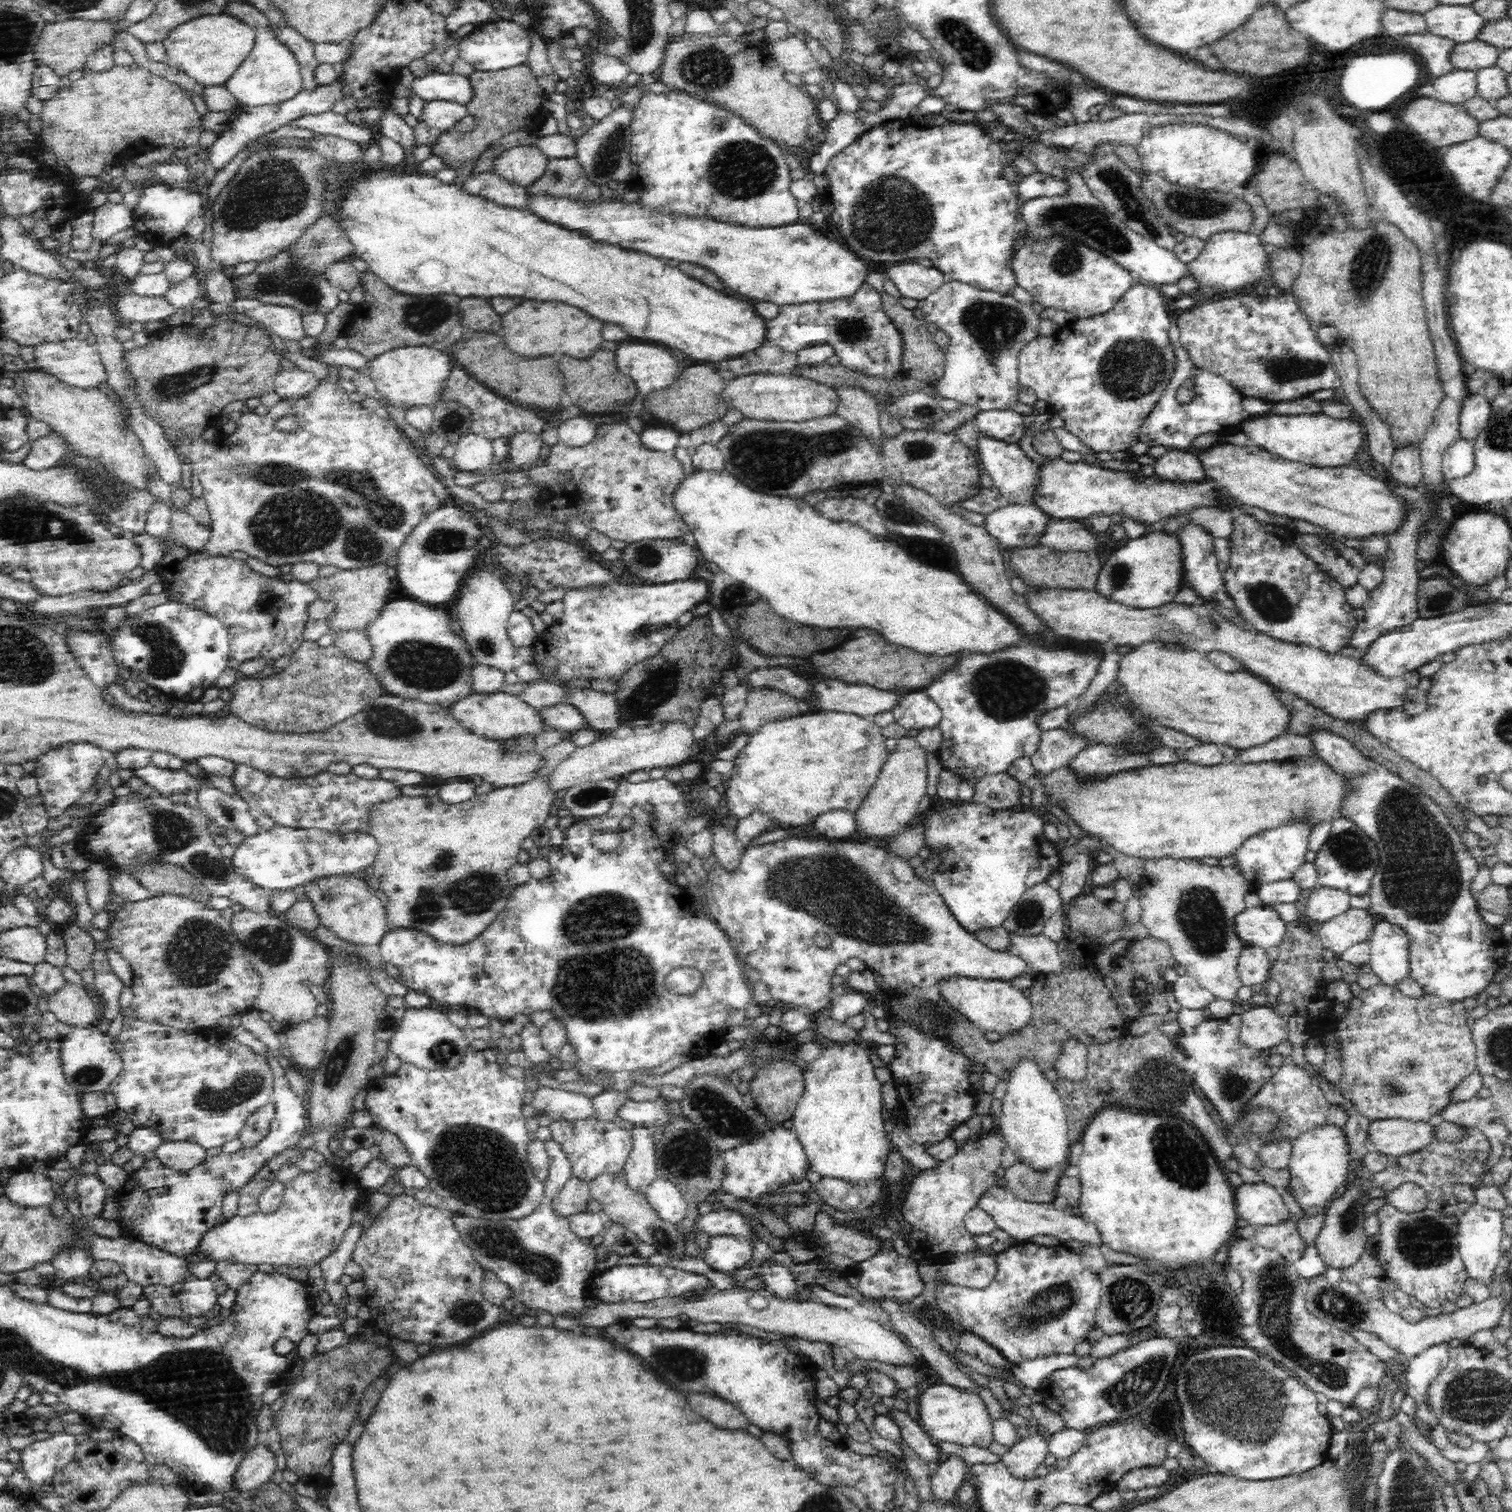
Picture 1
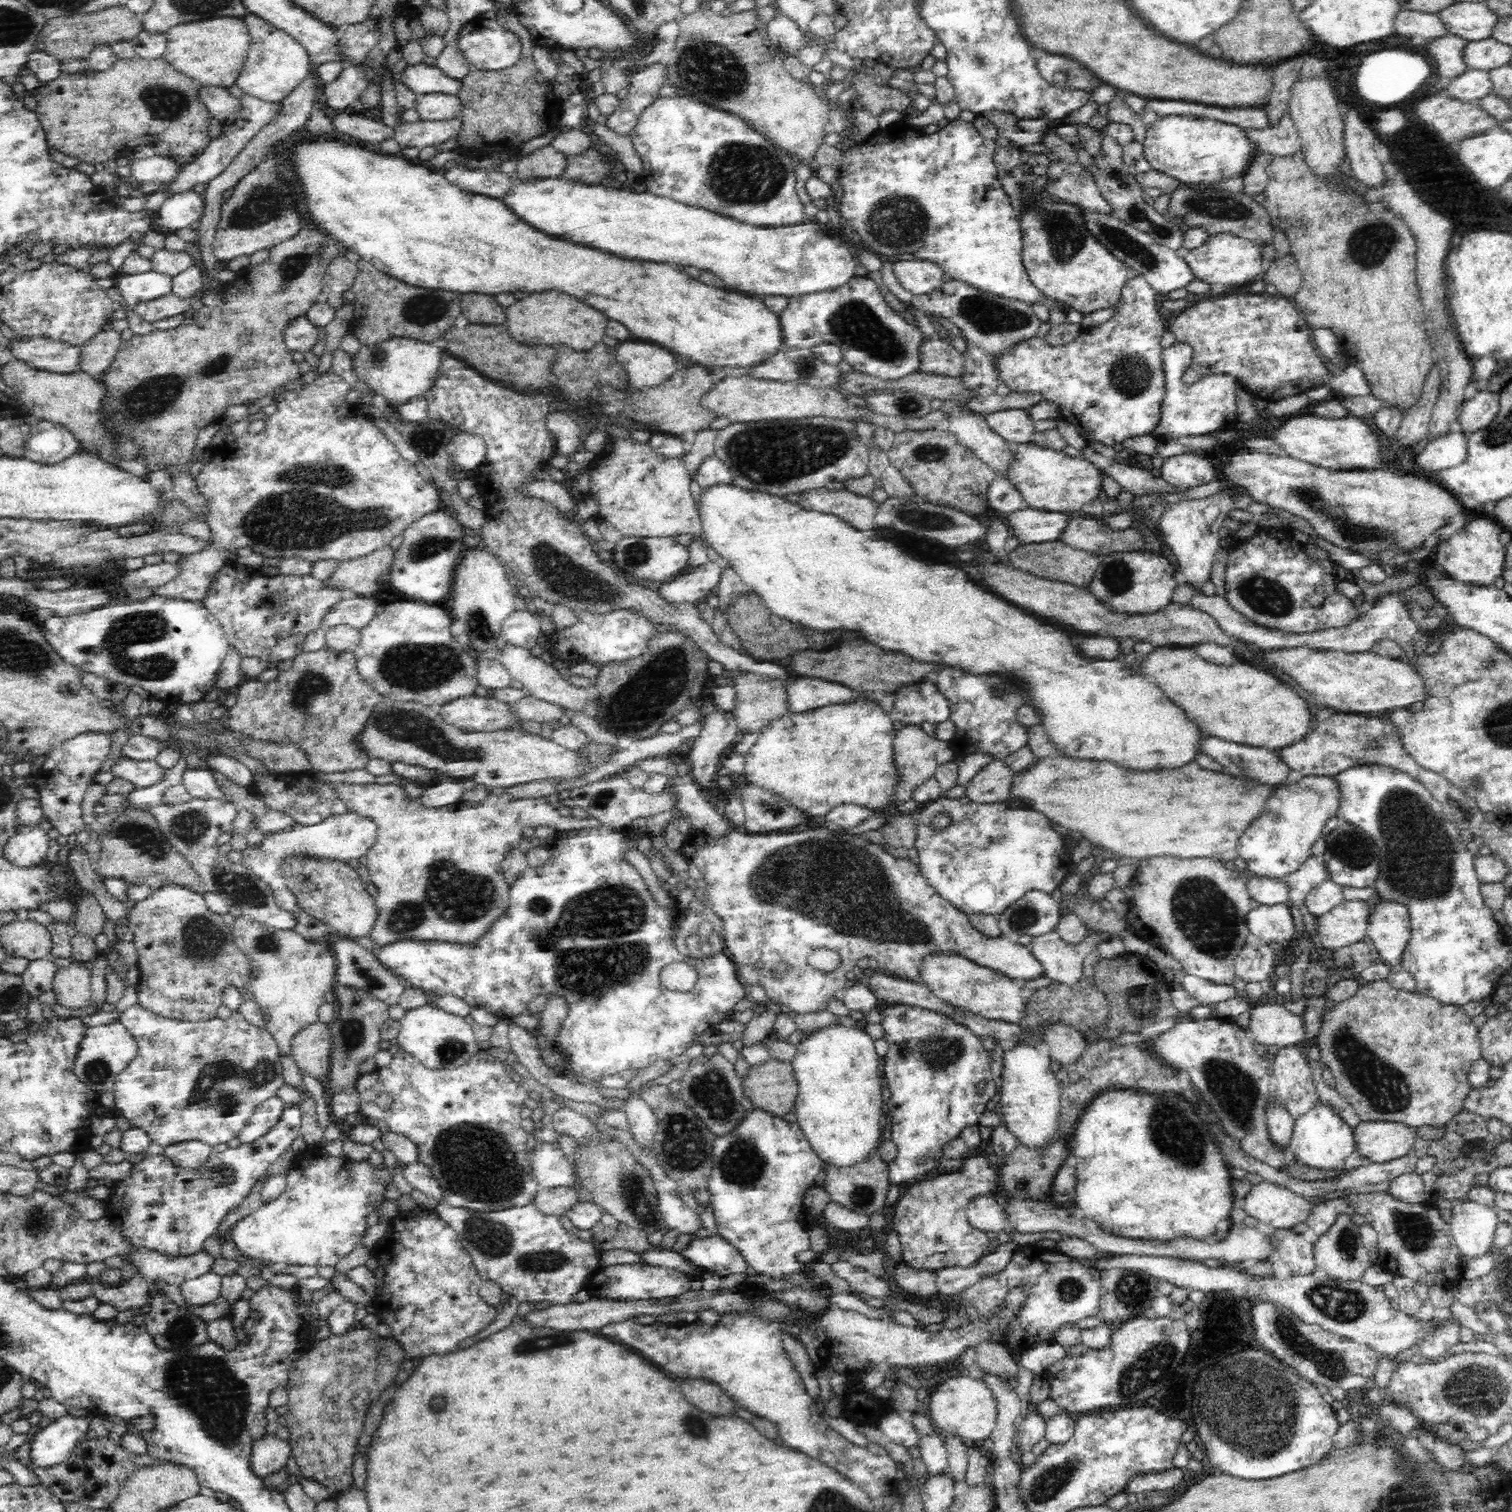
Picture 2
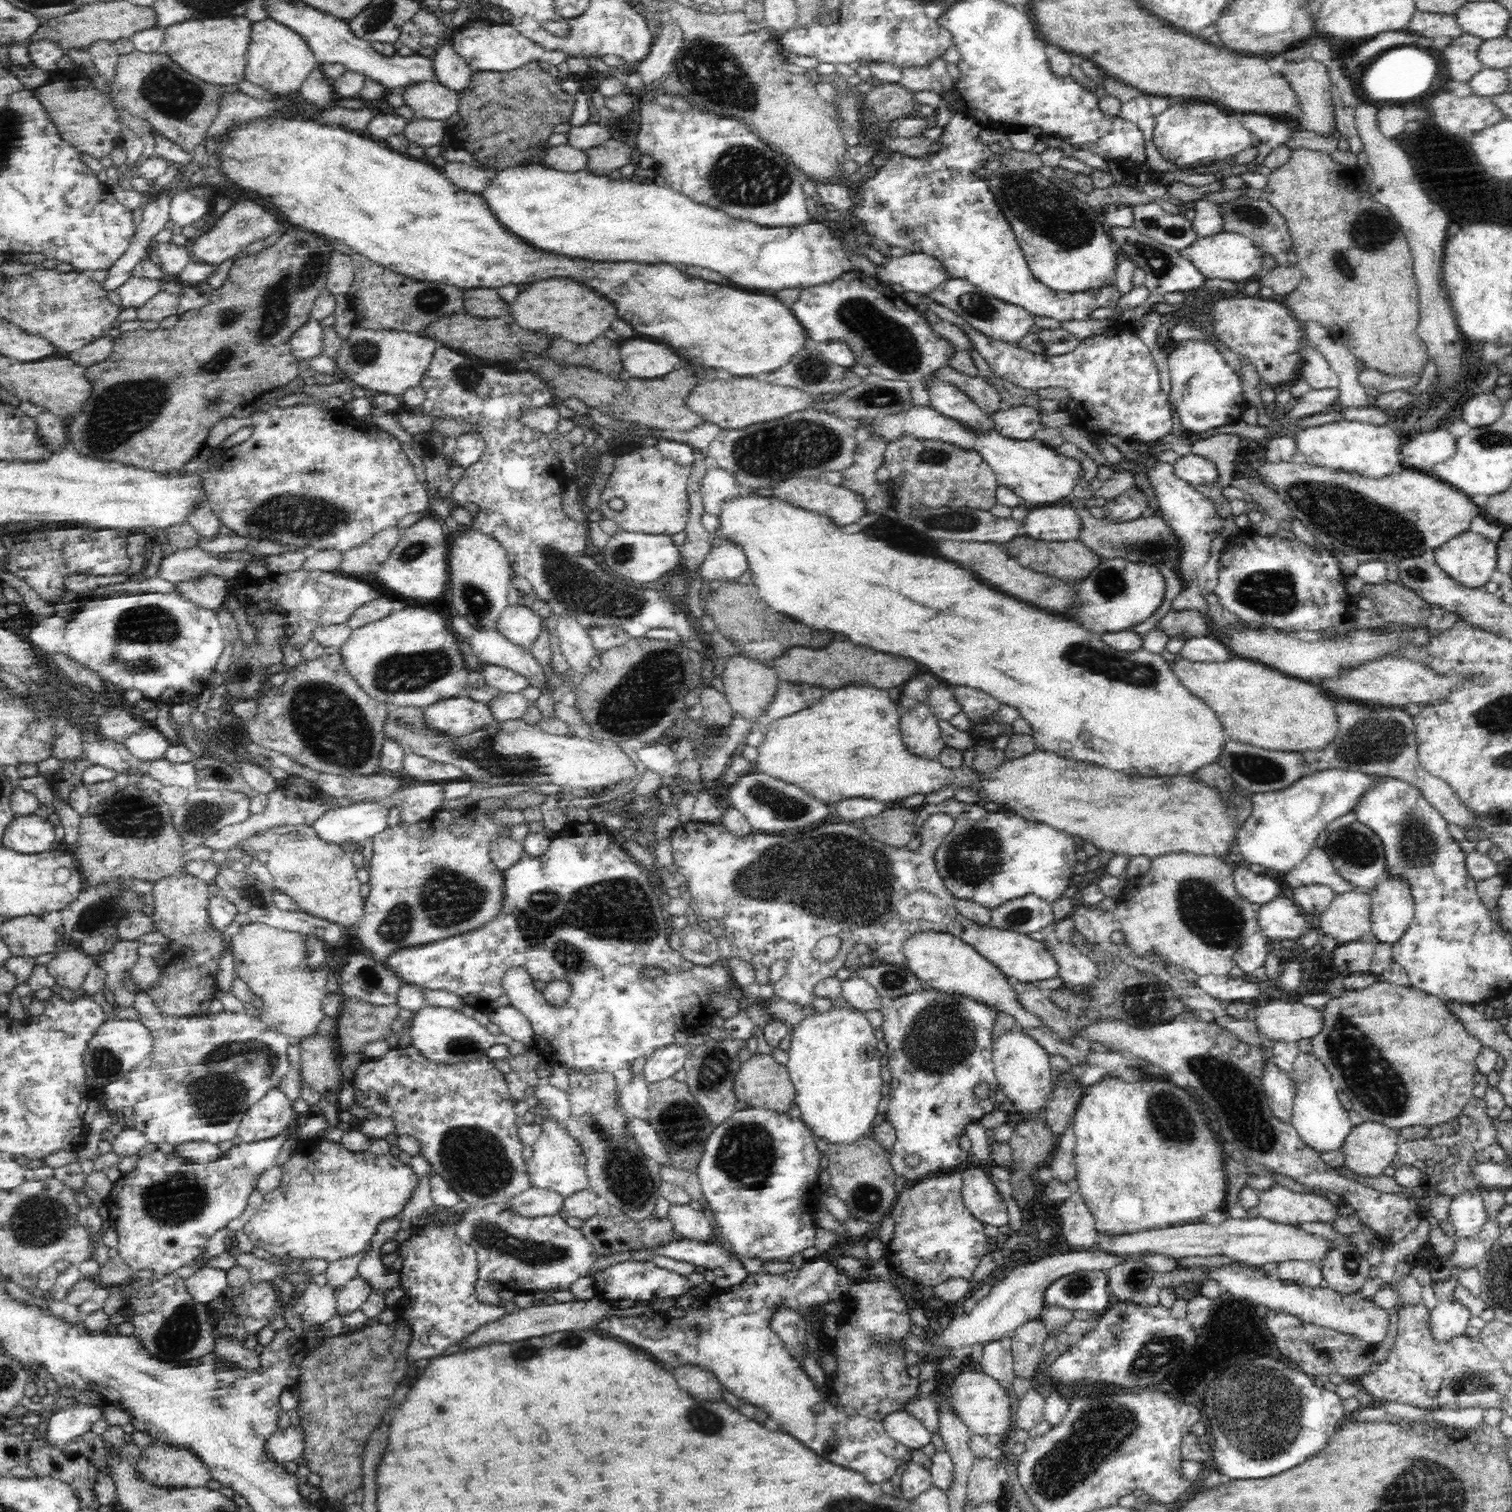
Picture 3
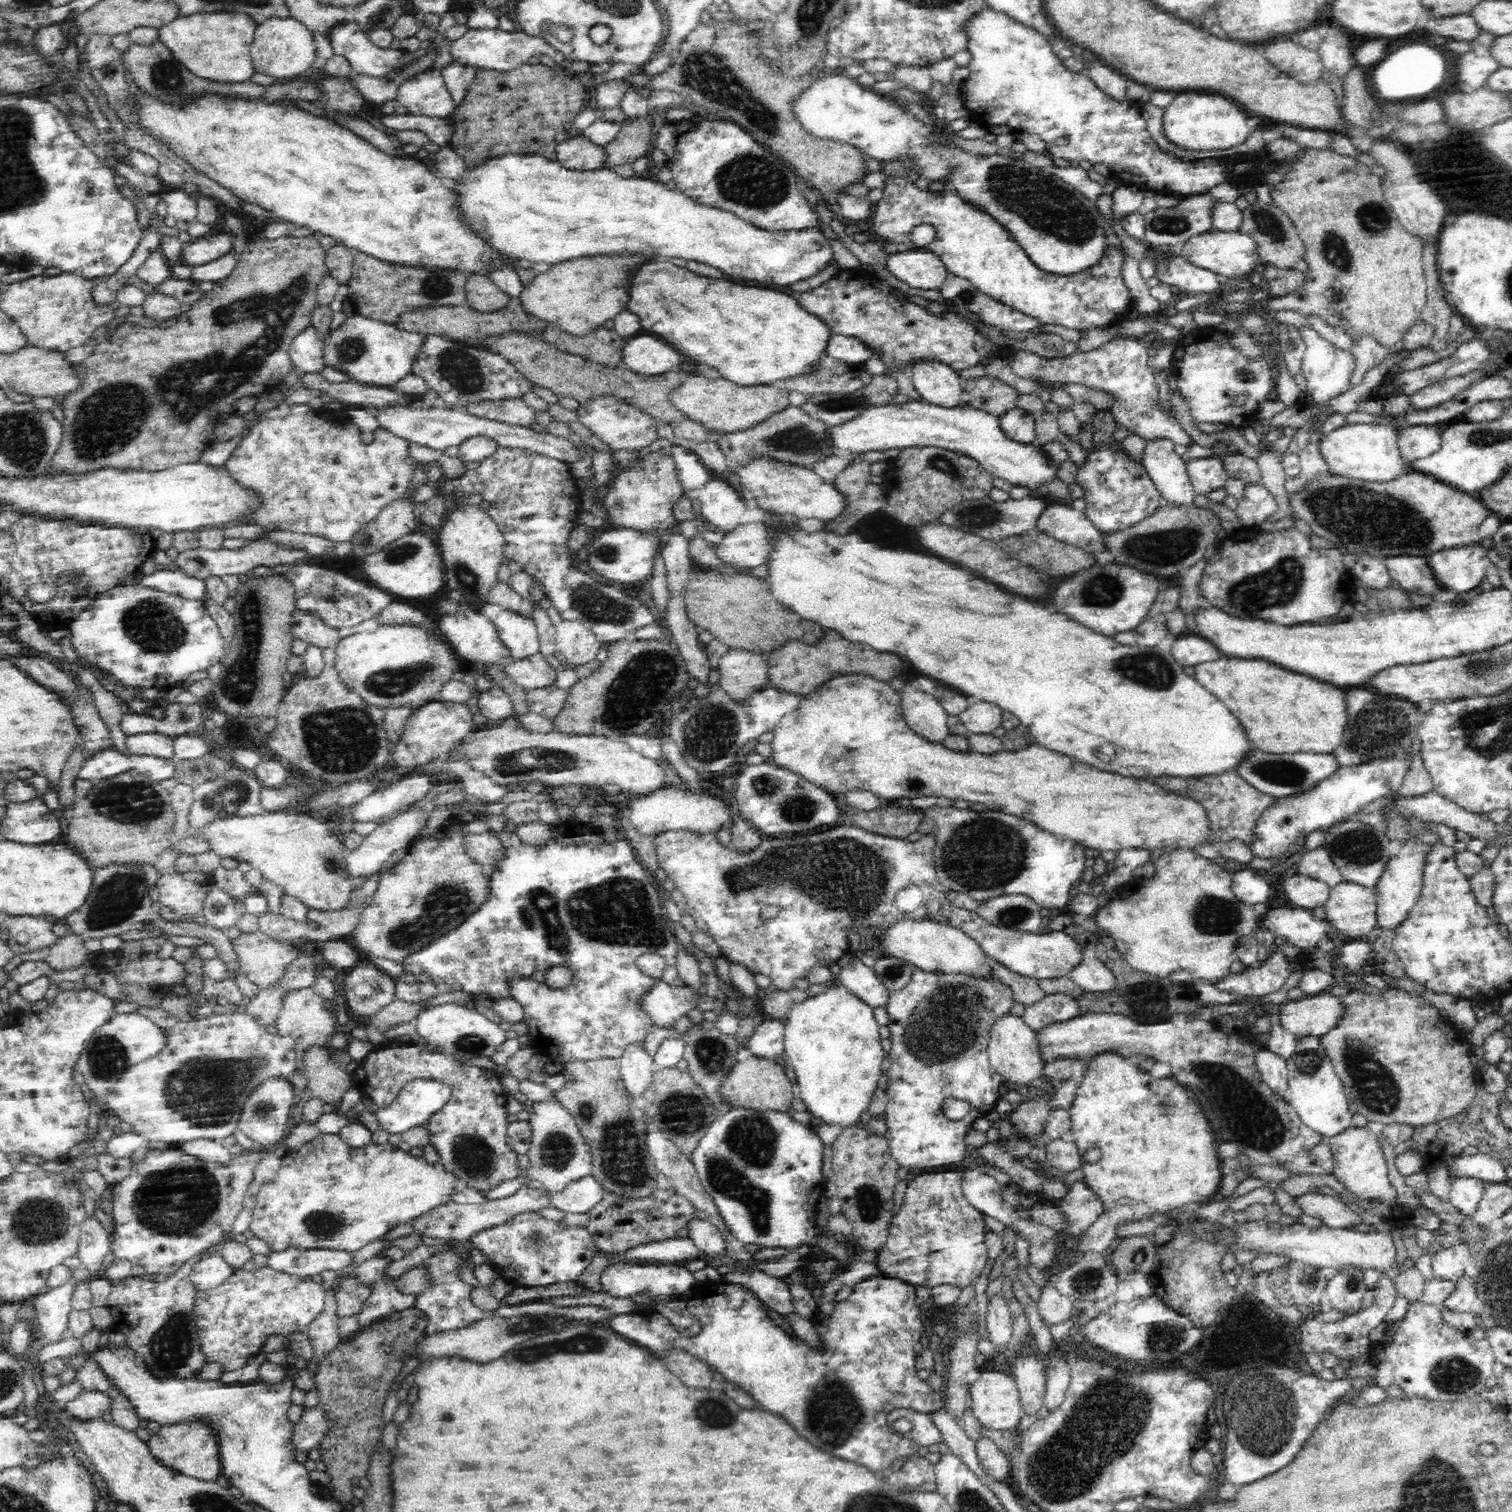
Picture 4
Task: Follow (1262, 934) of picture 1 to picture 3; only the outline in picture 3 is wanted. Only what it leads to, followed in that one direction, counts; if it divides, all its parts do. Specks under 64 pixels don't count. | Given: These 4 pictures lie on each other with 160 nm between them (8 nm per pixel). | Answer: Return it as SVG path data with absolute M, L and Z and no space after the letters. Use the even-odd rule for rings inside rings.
M1283 895L1262 905L1257 919L1259 930L1271 941L1300 940L1311 928L1296 904Z

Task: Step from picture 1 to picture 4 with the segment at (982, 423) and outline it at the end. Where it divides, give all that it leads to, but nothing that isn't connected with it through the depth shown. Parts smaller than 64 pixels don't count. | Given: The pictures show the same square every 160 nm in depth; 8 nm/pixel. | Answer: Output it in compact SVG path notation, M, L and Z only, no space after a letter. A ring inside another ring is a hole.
M1016 407L999 418L1002 430L1012 440L1020 444L1033 444L1036 441L1035 417L1023 408Z

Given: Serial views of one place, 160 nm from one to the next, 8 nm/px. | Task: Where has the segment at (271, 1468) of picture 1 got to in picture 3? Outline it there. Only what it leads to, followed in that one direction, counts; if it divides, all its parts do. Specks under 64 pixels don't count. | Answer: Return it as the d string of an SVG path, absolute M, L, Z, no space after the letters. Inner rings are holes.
M304 1425L278 1429L268 1440L266 1453L272 1455L280 1463L302 1459L306 1447L306 1429Z

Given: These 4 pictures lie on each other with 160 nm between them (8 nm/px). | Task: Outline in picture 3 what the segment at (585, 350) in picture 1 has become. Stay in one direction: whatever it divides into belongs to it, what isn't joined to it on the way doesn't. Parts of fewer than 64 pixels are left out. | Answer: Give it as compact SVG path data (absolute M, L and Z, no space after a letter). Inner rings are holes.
M562 276L532 282L530 288L526 288L510 303L509 312L522 328L544 332L552 337L561 336L576 345L590 344L597 336L604 335L612 326L612 320L618 318L616 304L610 298L602 296L586 283Z

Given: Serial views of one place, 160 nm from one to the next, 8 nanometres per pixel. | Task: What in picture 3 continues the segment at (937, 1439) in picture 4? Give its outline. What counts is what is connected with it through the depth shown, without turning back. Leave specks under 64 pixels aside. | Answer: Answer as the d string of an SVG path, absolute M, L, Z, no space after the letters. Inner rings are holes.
M906 1410L891 1412L883 1420L883 1427L892 1441L904 1444L910 1450L921 1449L932 1443L932 1433Z

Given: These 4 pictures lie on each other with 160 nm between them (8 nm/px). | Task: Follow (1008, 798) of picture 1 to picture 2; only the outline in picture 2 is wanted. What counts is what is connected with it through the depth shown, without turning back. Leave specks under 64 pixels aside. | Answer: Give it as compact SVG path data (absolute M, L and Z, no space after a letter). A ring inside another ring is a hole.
M1002 759L980 767L966 783L964 796L981 803L1008 803L1012 769Z

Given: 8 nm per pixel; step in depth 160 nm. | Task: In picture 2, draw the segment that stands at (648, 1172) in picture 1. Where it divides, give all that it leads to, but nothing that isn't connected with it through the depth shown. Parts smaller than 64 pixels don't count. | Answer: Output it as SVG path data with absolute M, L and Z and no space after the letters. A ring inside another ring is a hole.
M640 1096L625 1099L623 1112L630 1121L634 1140L642 1148L651 1148L657 1128L657 1119L647 1102Z

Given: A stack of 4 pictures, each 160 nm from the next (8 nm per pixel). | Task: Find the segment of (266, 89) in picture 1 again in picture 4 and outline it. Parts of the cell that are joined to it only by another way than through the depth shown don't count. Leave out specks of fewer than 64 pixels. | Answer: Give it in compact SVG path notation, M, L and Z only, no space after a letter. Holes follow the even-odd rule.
M271 17L257 26L250 52L256 73L264 72L278 81L286 81L302 77L313 66L317 59L317 44L314 33L298 20L292 17Z

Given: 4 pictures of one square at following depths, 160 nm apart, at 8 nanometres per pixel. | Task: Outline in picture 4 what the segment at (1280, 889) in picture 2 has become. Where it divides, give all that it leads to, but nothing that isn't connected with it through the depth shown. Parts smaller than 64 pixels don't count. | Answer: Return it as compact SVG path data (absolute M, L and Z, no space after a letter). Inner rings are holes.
M1242 870L1233 874L1231 888L1236 899L1253 906L1258 903L1268 903L1271 896L1271 886L1262 878L1264 874L1256 874L1252 870Z

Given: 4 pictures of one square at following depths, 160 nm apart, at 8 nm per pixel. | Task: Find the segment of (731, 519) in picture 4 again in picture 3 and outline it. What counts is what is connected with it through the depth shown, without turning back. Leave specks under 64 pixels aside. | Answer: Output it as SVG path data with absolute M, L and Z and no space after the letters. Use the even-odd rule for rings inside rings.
M711 464L701 483L701 496L705 511L719 518L722 506L740 497L739 485L733 474Z

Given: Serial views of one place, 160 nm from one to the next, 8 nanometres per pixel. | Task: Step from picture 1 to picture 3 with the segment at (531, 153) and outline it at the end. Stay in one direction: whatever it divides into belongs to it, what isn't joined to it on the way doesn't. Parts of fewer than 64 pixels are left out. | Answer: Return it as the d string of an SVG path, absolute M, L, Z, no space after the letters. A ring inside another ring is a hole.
M570 143L552 146L546 150L544 165L564 172L586 171L589 155L586 149L572 147Z

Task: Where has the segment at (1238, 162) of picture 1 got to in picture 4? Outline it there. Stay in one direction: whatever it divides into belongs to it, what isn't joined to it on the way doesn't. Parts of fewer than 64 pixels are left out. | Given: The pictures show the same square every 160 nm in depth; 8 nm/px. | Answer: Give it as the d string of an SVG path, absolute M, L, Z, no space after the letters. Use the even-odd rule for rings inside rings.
M1180 92L1164 109L1163 130L1166 138L1184 150L1211 151L1242 144L1253 129L1248 125L1251 113L1218 93Z

